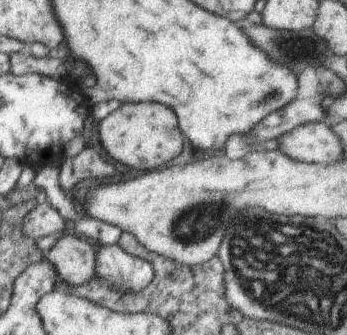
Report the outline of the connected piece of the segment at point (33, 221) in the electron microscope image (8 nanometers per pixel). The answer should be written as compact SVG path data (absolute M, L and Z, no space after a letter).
M46 201L30 210L23 220L23 234L34 240L49 234L65 233L69 229L69 222L63 220L61 214Z

